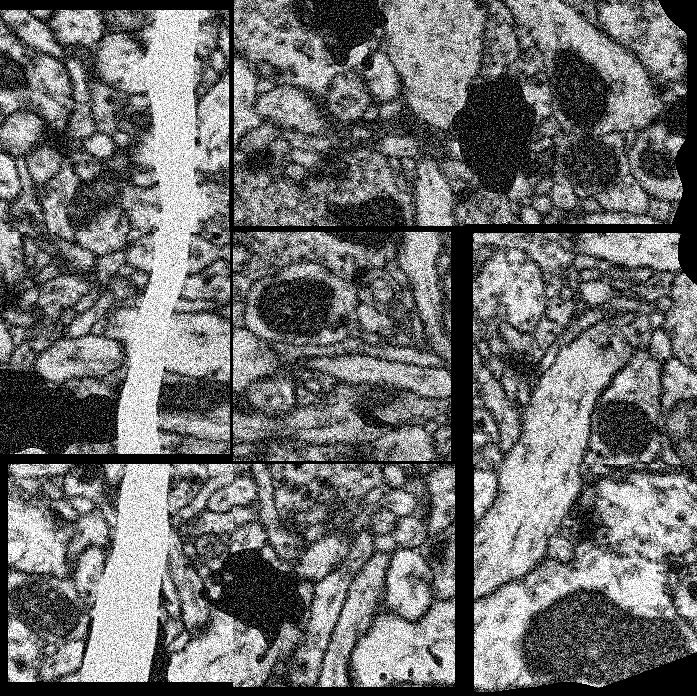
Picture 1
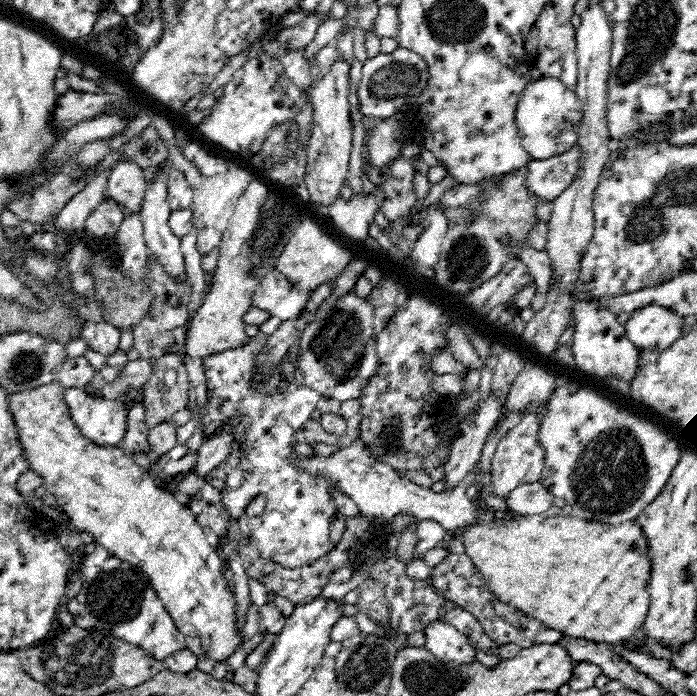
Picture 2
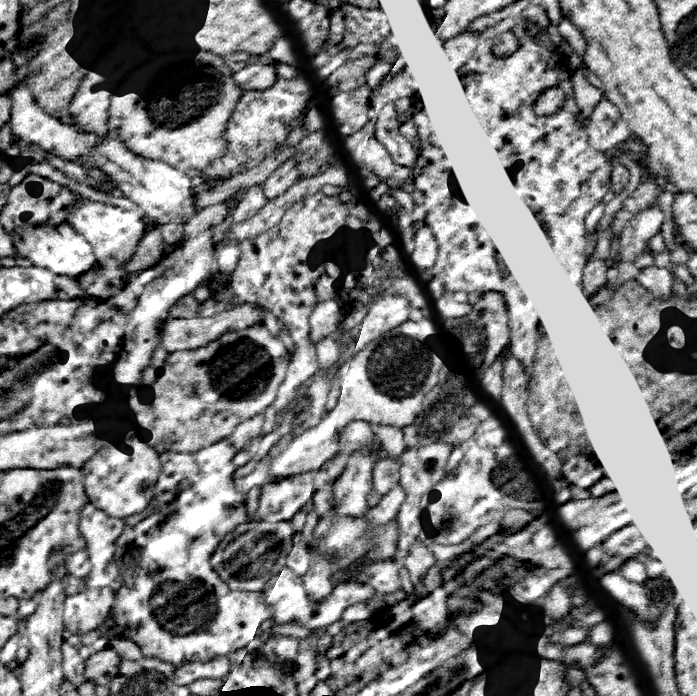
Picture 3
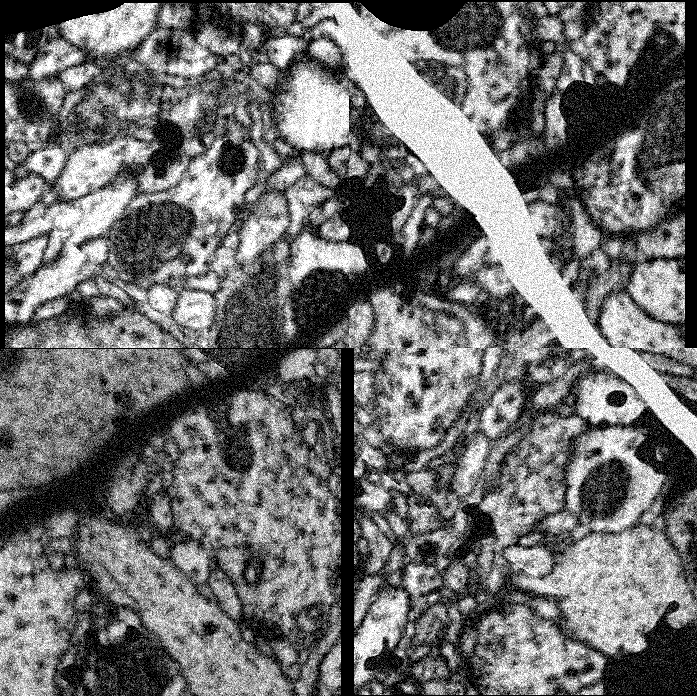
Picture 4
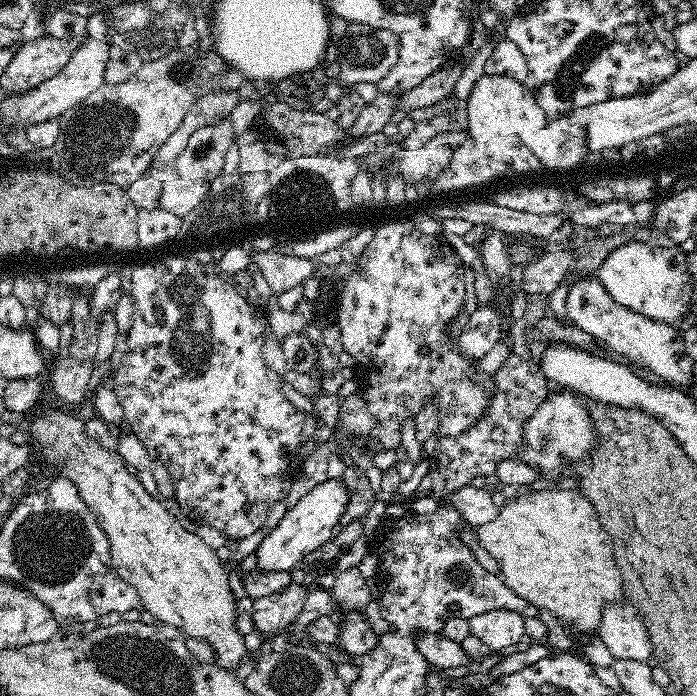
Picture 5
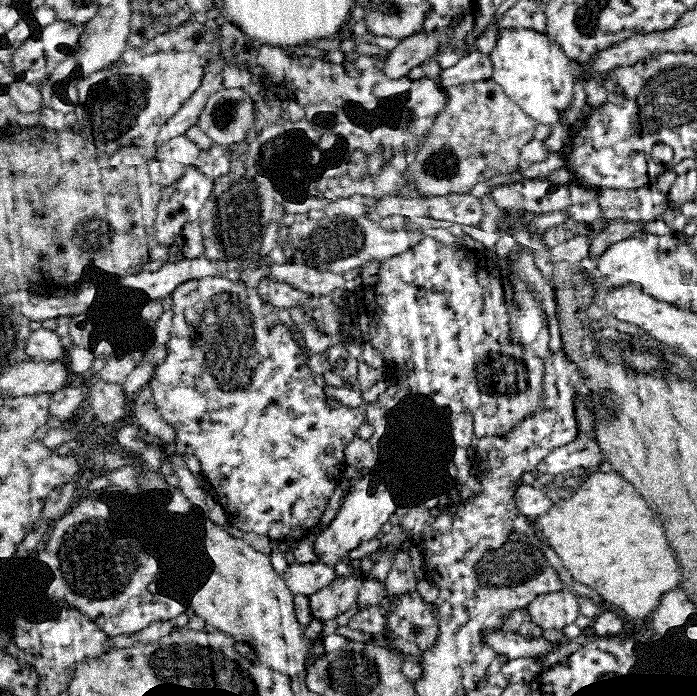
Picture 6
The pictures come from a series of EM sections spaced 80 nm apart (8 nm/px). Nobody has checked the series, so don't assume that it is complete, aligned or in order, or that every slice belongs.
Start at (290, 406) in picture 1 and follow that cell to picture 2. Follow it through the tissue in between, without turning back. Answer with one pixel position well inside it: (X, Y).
(273, 294)

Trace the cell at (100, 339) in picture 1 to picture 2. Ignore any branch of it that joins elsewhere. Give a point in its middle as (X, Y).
(329, 157)

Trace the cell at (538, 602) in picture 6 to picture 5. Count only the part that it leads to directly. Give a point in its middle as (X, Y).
(499, 630)

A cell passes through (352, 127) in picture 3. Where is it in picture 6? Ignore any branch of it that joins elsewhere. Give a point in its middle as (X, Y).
(483, 556)

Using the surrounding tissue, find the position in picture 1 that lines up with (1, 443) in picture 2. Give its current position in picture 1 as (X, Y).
(522, 584)

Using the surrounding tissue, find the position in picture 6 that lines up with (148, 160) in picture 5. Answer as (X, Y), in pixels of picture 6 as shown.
(171, 120)

